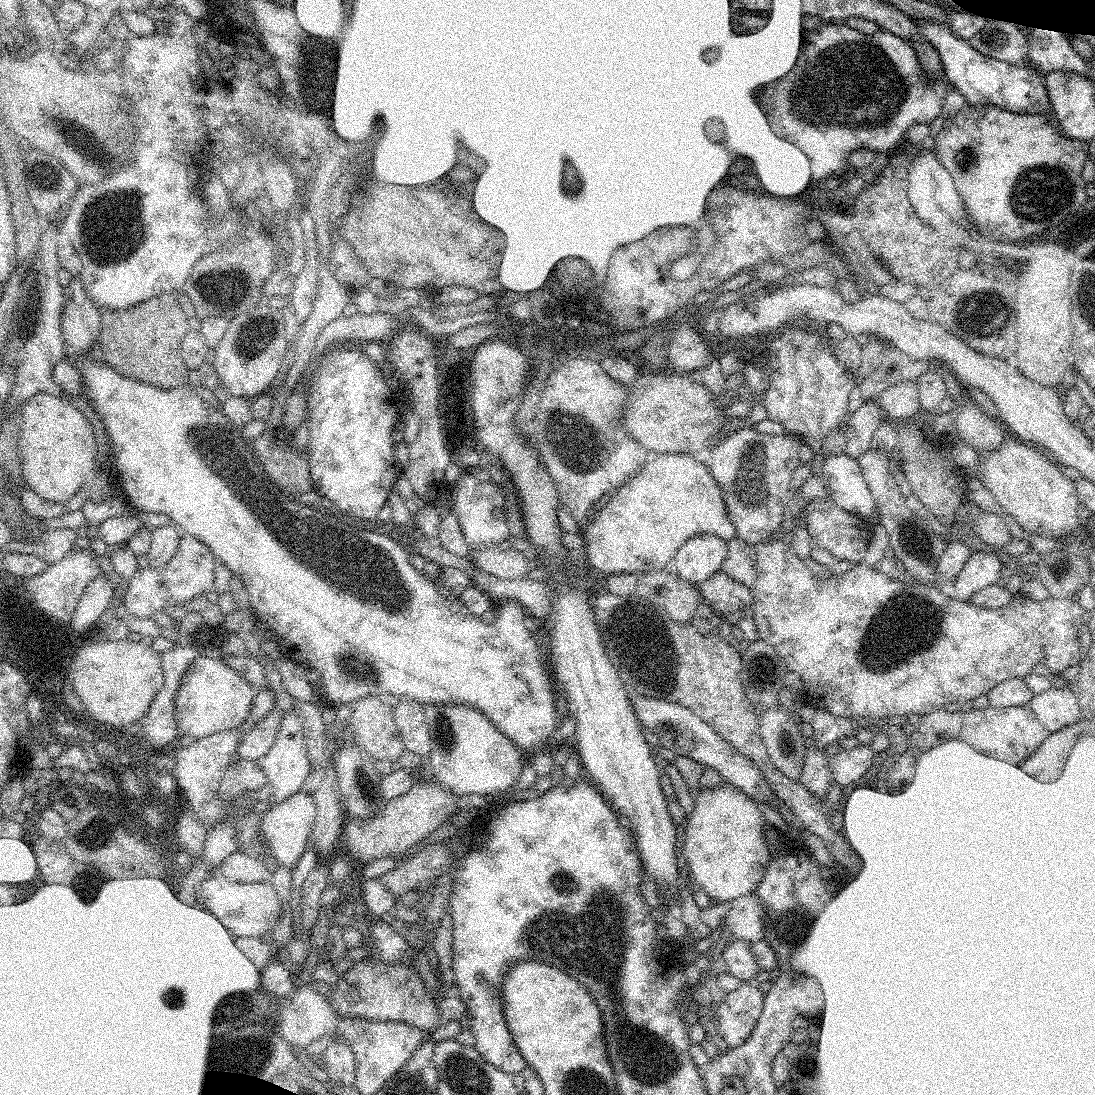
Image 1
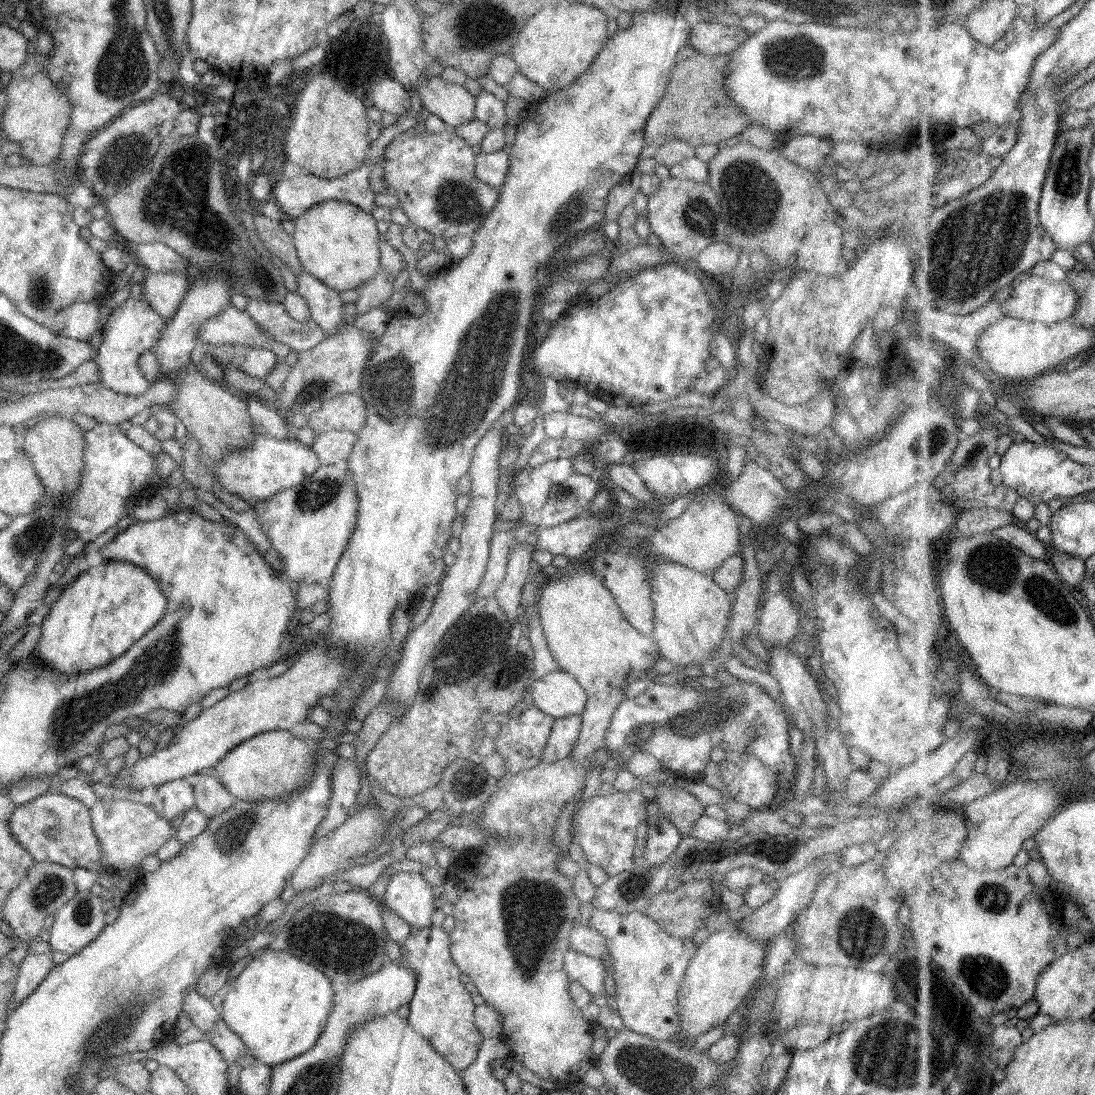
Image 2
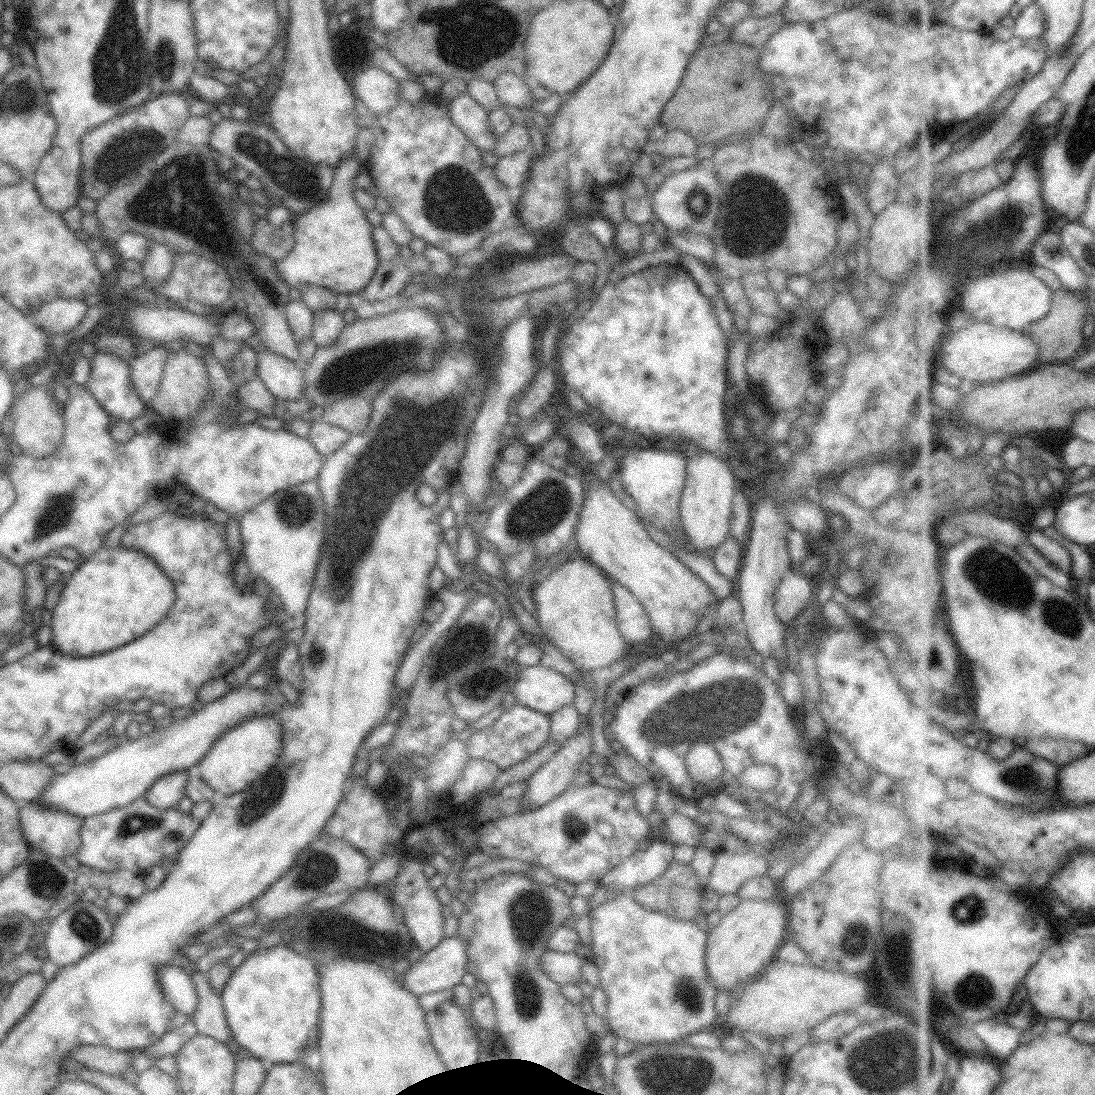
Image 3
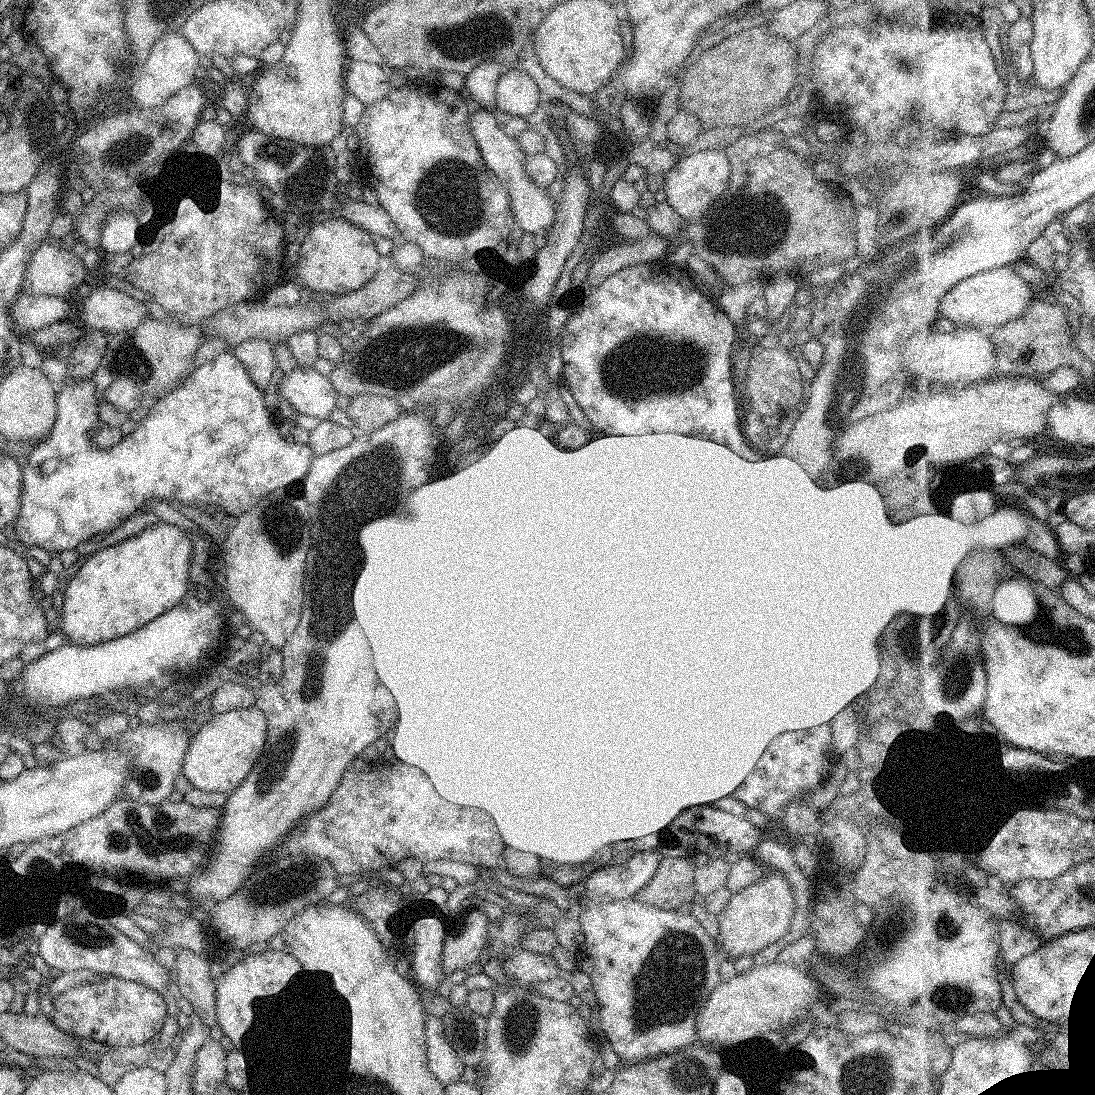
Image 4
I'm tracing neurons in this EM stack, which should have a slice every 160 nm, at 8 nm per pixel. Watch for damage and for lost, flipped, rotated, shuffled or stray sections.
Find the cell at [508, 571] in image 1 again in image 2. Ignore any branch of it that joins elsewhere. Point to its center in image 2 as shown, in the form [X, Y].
[521, 564]

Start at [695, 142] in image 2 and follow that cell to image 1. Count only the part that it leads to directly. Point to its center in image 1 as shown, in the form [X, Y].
[143, 344]

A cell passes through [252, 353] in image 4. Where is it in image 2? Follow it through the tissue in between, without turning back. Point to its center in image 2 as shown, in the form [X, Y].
[266, 421]

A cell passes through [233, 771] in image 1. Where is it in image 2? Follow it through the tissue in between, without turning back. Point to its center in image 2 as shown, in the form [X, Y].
[269, 316]

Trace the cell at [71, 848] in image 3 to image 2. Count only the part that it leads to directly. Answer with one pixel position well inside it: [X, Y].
[53, 829]

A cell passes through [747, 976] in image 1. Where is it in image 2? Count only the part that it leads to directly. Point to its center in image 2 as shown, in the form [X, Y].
[173, 799]

